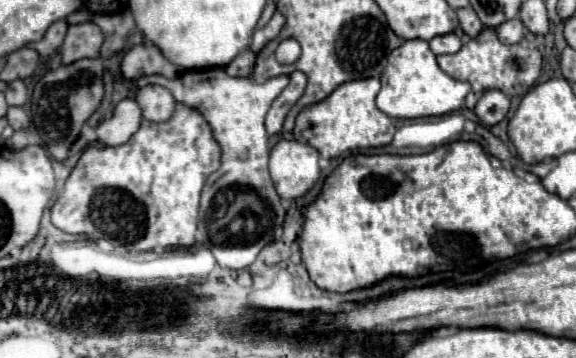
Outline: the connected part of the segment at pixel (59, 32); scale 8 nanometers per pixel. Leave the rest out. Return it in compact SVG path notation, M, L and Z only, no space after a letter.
M58 20L58 22L54 22L54 24L46 30L46 34L44 34L42 40L32 42L32 44L28 44L28 46L34 48L40 56L50 56L50 54L54 54L54 52L60 48L60 44L62 44L62 40L64 40L64 36L66 36L66 30L68 30L66 20Z

